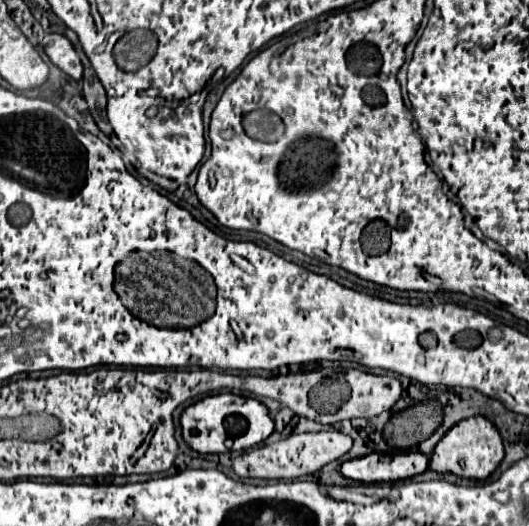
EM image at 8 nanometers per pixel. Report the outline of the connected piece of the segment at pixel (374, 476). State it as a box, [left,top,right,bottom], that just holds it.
[341,453,429,483]

